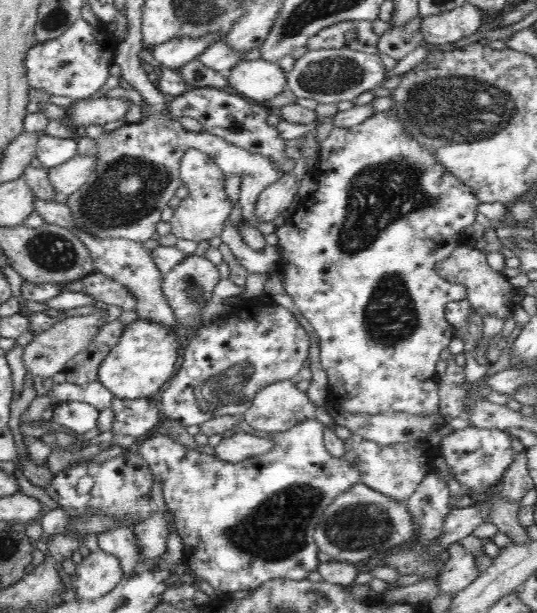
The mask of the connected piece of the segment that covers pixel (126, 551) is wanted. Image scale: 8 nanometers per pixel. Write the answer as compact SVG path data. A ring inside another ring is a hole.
M119 527L100 532L97 537L100 550L120 560L124 576L133 573L133 568L141 559L141 549L131 527Z

